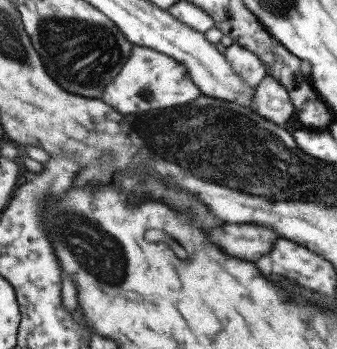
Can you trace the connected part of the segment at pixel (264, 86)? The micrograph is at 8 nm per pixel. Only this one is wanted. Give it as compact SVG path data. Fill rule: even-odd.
M267 75L253 89L252 102L248 108L279 126L288 122L295 112L286 89Z

